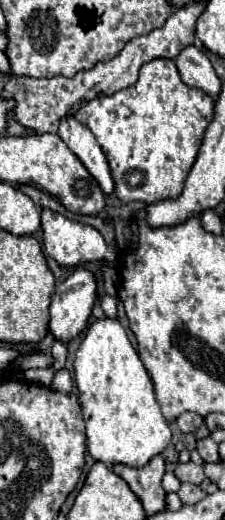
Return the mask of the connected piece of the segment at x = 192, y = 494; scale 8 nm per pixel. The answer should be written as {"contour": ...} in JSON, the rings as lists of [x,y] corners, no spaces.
{"contour":[[[182,484],[180,490],[178,490],[178,496],[184,504],[196,504],[200,502],[206,494],[196,486],[196,484]]]}

